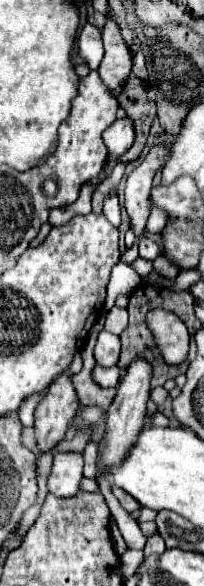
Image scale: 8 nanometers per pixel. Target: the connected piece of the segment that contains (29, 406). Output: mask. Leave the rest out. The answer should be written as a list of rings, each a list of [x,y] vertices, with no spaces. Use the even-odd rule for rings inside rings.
[[[41,392],[41,394],[33,394],[31,398],[27,398],[27,400],[21,404],[21,408],[19,408],[19,418],[21,418],[23,426],[33,426],[33,422],[35,422],[35,418],[33,418],[33,410],[35,410],[35,406],[39,404],[39,400],[43,398],[43,394],[45,394],[45,392]]]

